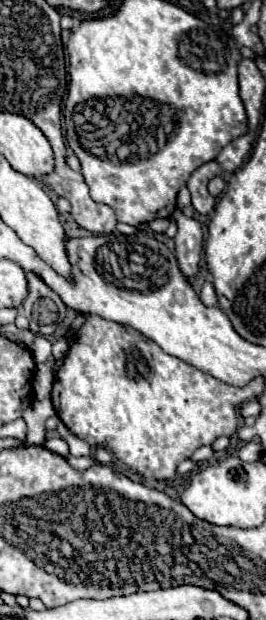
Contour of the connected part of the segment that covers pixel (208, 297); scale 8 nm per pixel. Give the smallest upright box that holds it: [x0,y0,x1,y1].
[201,283,217,307]

